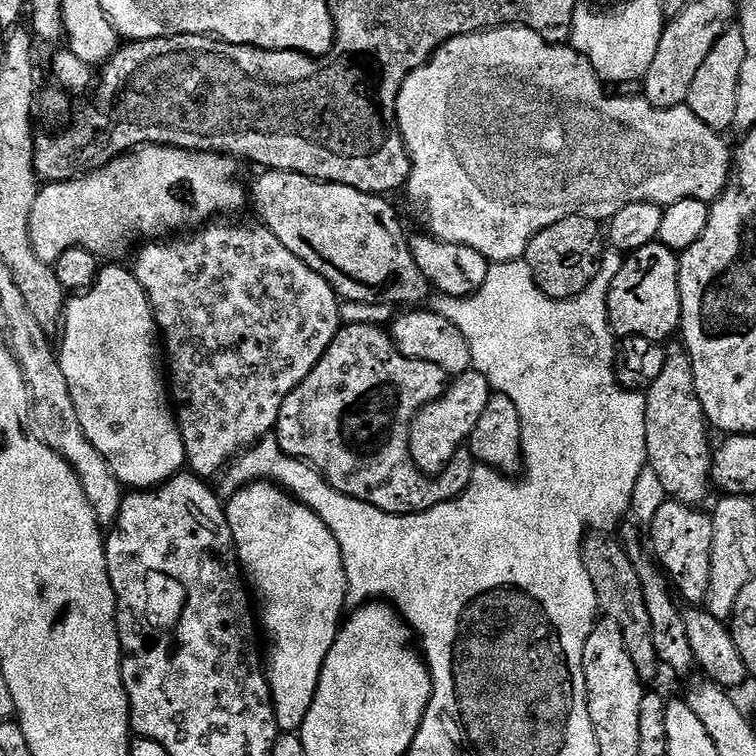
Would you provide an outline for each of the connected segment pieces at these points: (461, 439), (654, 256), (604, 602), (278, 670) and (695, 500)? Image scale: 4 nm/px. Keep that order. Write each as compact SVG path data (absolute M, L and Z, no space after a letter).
M475 370L463 372L461 376L455 377L445 388L444 395L426 405L414 418L410 434L410 450L414 462L419 465L425 463L424 459L428 456L428 440L438 451L445 452L445 454L451 454L461 447L471 437L474 426L478 426L478 418L482 418L482 410L486 410L486 402L490 402L492 395L494 395L494 389L490 386L490 382Z
M659 242L623 257L608 291L608 324L617 337L641 336L668 342L680 330L680 261L677 253Z
M599 530L589 531L580 543L582 562L586 566L586 574L590 574L590 582L594 582L603 615L618 622L618 630L622 630L622 638L626 638L626 650L630 650L630 660L634 662L634 670L638 670L641 681L649 682L648 680L662 672L660 659L654 650L654 630L650 630L650 613L646 610L646 598L642 596L638 570L634 570L634 562L630 562L630 554L626 554L623 543L614 537L615 535Z
M257 480L255 484L248 484L242 490L235 492L233 496L227 497L226 511L228 513L228 521L230 522L230 530L232 531L232 541L236 544L236 559L242 565L243 575L246 577L251 591L255 595L256 592L260 595L258 616L262 621L263 635L264 632L268 635L268 644L266 640L266 675L268 687L272 689L272 705L276 711L276 727L281 733L299 733L300 728L306 722L306 714L310 714L310 706L314 702L314 694L318 690L318 678L322 674L322 666L326 662L326 654L330 654L330 646L334 646L334 638L342 623L342 617L346 612L344 604L346 605L348 600L348 579L346 578L346 570L342 562L342 550L338 546L338 538L334 538L330 526L326 526L326 522L322 522L322 518L318 518L318 514L314 510L307 508L291 492L285 492L279 484L266 480Z
M683 347L668 352L662 374L648 385L646 395L647 467L658 474L666 494L673 500L693 506L703 505L712 479L713 445L708 445L710 425L704 418L702 402L694 390L692 359Z

